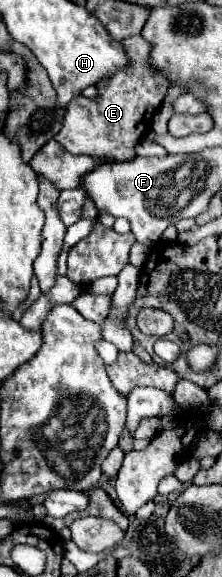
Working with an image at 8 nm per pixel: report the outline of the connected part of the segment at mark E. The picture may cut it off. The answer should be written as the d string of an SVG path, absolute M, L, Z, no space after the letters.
M132 36L122 40L122 46L128 56L128 66L124 70L116 70L110 78L102 78L102 82L94 84L98 90L96 98L78 96L74 98L64 114L62 130L56 140L76 156L90 156L96 160L132 160L136 156L136 144L150 130L154 104L160 104L168 92L166 80L160 78L154 70L146 66L148 58L148 42L140 36Z

